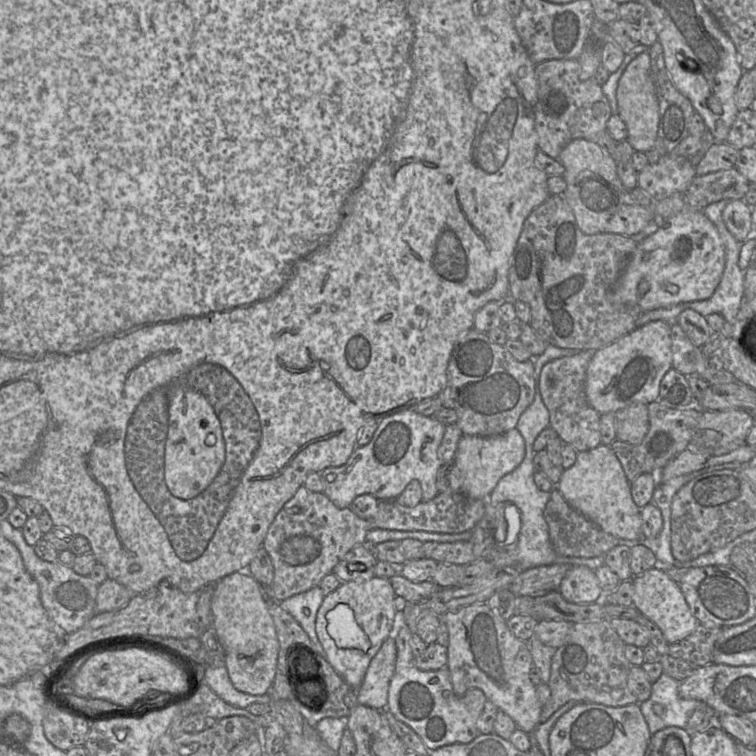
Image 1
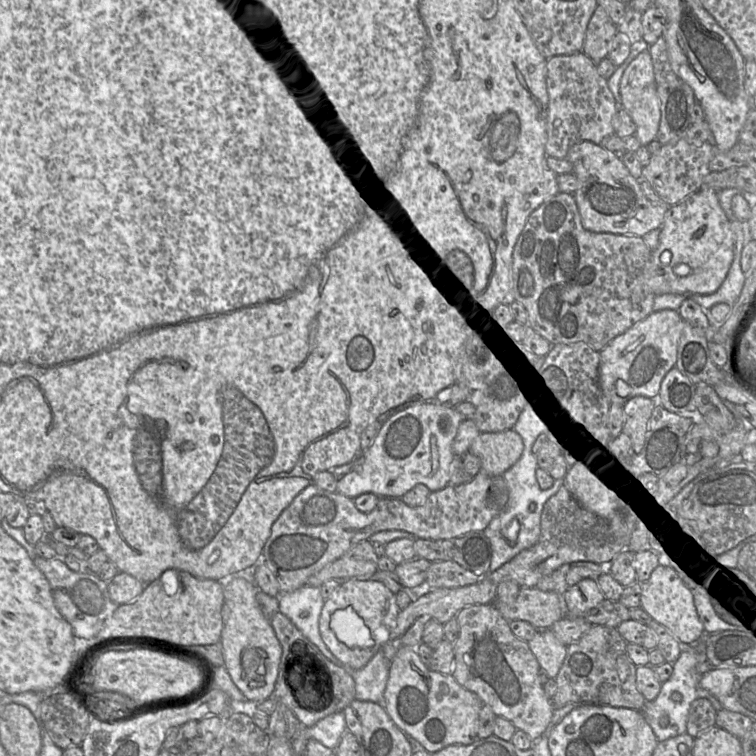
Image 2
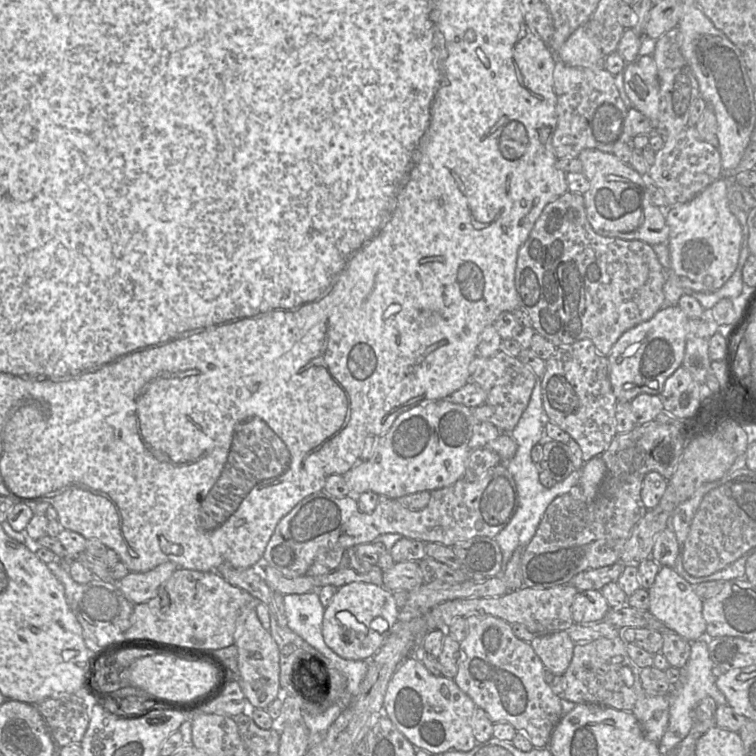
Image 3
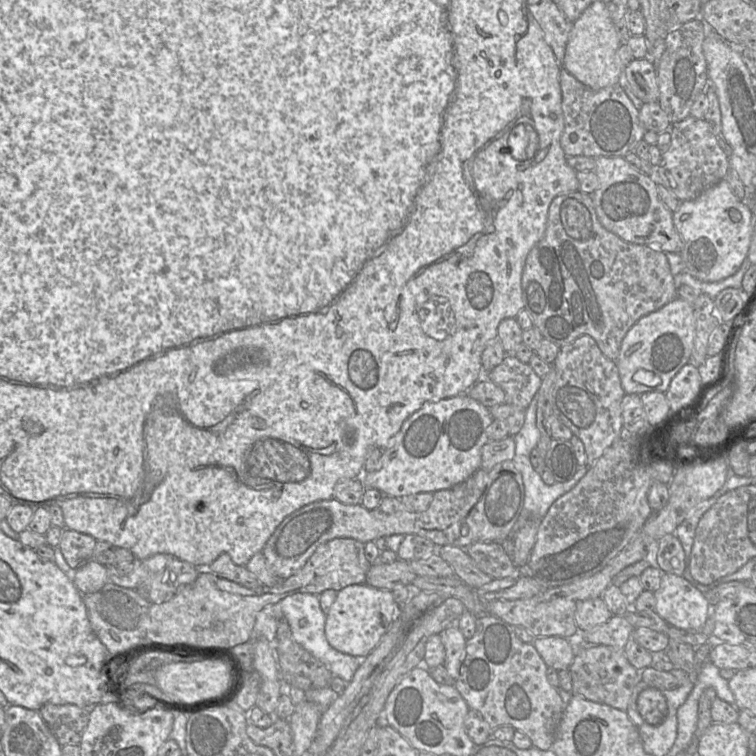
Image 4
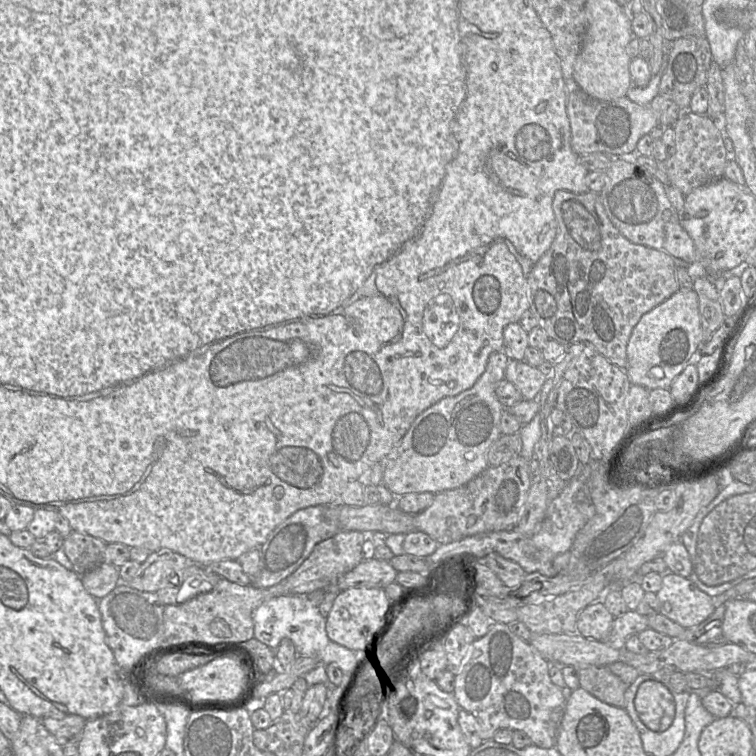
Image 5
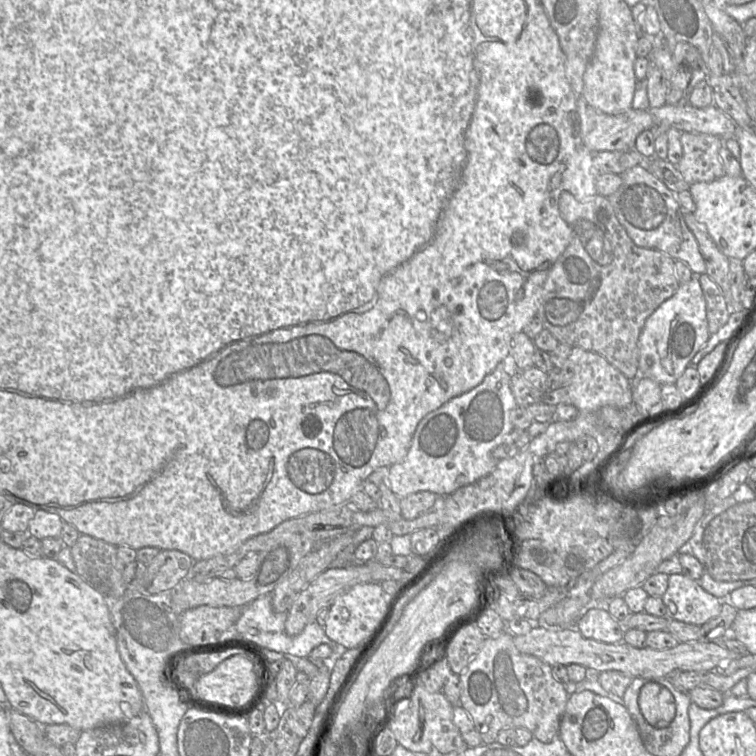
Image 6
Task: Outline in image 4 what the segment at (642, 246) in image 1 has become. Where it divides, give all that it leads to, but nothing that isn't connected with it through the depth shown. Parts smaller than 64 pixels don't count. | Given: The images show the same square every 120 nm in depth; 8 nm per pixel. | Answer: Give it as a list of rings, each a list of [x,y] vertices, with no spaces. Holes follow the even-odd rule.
[[[725,178],[697,197],[681,201],[673,212],[673,223],[683,240],[679,253],[684,271],[698,280],[723,280],[736,273],[747,257],[753,235],[752,209],[749,202],[734,195]]]

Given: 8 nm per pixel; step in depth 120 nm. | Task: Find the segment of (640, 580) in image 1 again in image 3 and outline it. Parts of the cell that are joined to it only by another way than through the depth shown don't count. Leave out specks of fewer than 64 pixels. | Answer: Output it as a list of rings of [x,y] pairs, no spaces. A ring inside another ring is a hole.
[[[661,566],[649,593],[649,612],[667,628],[689,642],[707,638],[706,621],[702,614],[703,600],[695,593],[694,588],[674,568]]]

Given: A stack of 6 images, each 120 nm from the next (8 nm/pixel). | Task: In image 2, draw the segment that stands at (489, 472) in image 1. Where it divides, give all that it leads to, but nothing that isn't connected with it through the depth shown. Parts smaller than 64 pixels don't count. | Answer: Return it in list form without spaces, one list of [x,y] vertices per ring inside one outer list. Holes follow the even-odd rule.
[[[513,429],[482,432],[471,443],[469,451],[481,460],[481,470],[490,476],[502,475],[521,457],[524,444]]]

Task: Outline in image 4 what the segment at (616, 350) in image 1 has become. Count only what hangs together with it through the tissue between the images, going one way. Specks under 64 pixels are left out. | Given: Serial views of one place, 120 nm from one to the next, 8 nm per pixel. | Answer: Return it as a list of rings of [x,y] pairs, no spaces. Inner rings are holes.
[[[679,296],[658,310],[639,318],[624,336],[615,361],[625,393],[666,393],[672,378],[690,361],[694,335],[693,305]]]

